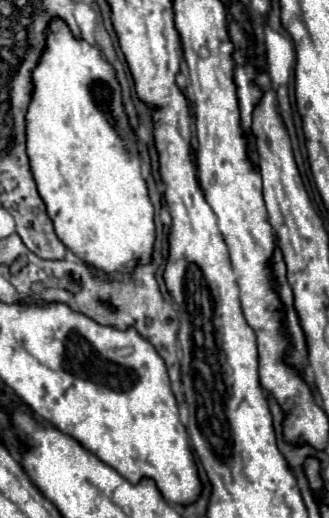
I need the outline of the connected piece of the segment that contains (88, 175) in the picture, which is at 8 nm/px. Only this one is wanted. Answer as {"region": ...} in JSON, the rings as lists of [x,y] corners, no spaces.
{"region":[[[54,20],[32,82],[34,96],[26,114],[28,156],[38,192],[48,208],[58,238],[86,264],[100,268],[106,274],[130,272],[138,262],[150,262],[156,238],[154,208],[142,178],[140,160],[136,156],[136,138],[128,126],[114,68],[102,58],[100,50],[86,40],[74,38],[64,22]]]}

